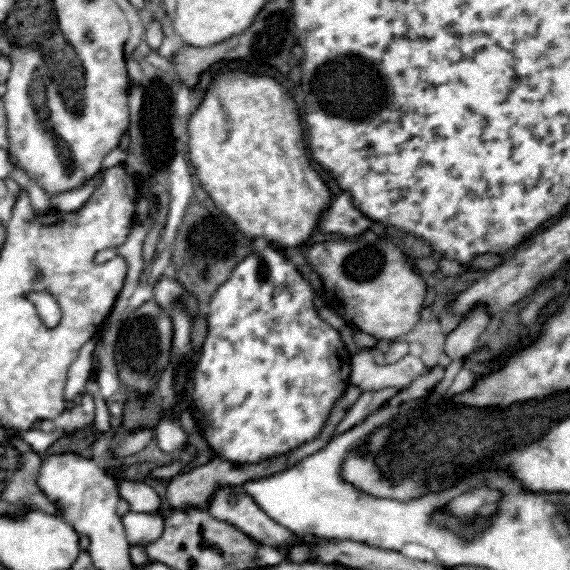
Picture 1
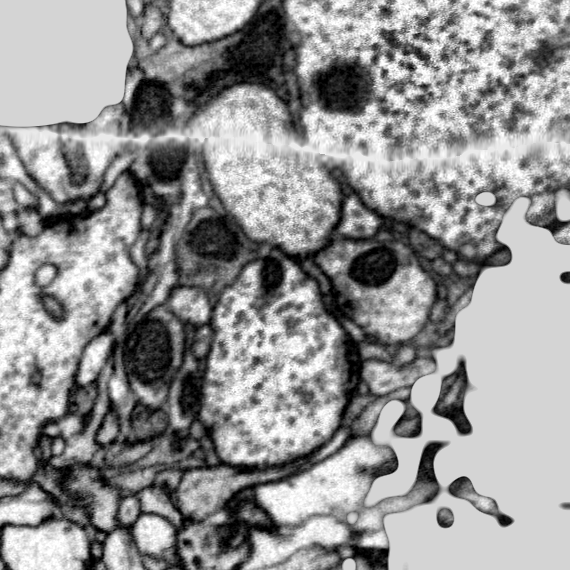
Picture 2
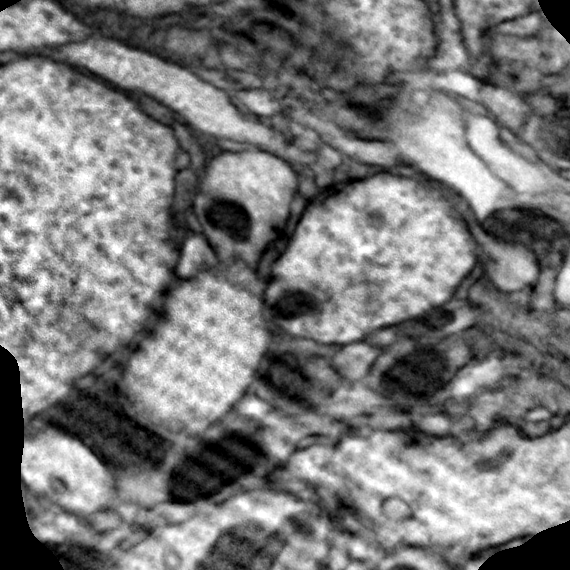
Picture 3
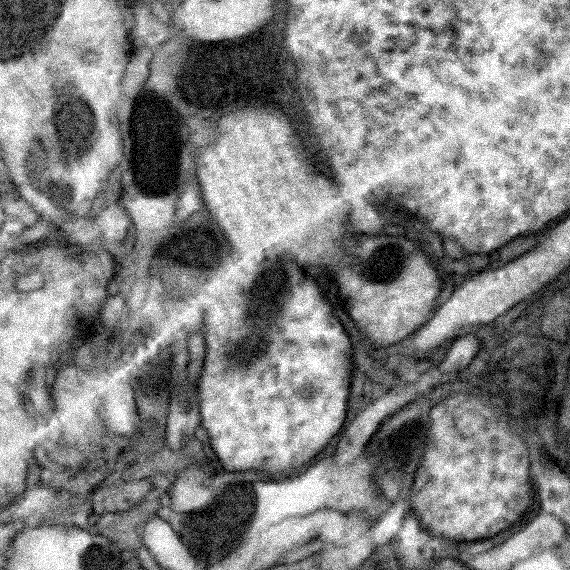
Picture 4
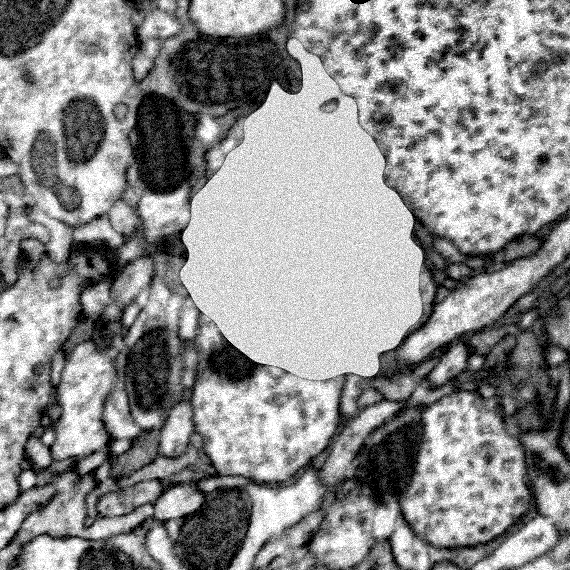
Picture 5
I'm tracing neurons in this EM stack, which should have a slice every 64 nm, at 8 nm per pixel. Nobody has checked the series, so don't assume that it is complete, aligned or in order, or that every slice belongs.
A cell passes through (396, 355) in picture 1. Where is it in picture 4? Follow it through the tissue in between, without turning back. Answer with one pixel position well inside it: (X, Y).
(397, 372)

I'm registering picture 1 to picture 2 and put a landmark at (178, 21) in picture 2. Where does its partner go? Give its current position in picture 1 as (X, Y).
(185, 21)

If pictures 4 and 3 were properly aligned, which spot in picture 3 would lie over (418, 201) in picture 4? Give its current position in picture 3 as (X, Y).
(154, 212)

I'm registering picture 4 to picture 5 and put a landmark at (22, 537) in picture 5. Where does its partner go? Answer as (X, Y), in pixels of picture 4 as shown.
(28, 533)

